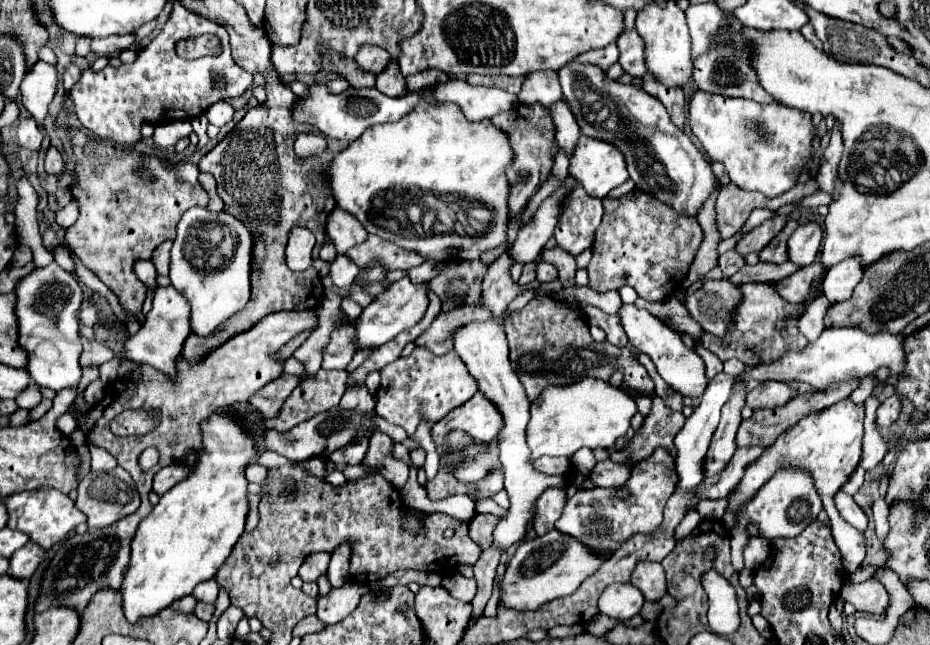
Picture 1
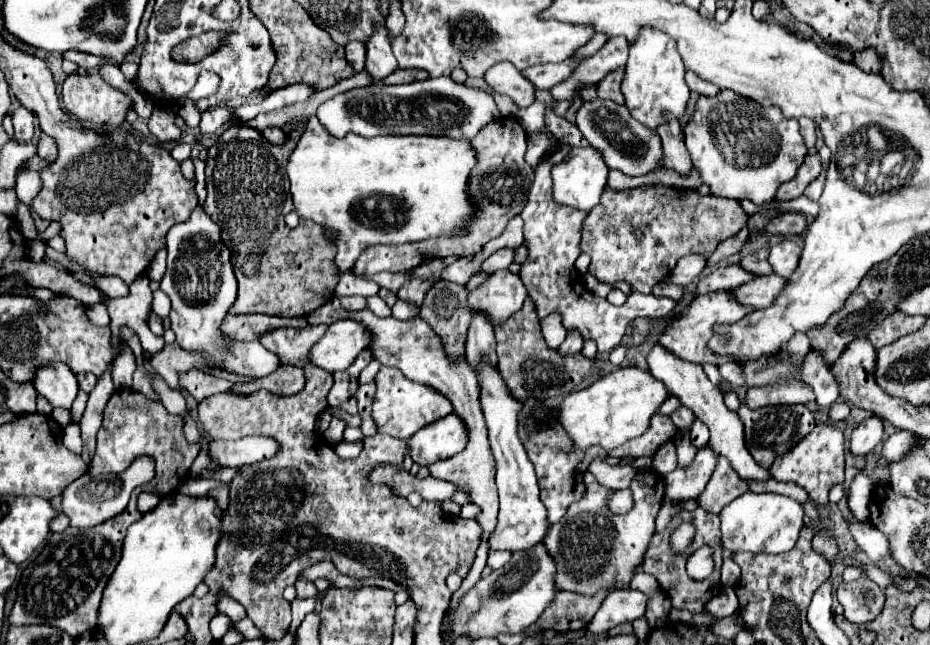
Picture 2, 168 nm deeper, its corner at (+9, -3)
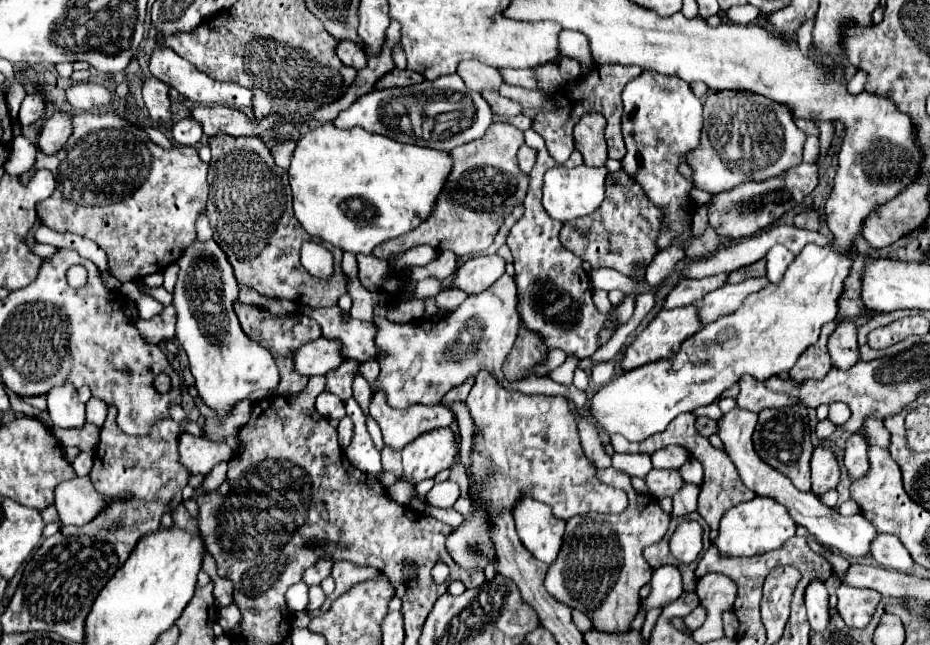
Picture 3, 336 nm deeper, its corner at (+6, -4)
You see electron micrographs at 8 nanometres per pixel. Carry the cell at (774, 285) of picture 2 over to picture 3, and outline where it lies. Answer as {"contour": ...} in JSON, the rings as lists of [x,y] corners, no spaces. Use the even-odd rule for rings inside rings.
{"contour":[[[747,278],[739,284],[725,284],[713,292],[705,294],[705,298],[701,300],[701,306],[699,306],[699,322],[705,326],[723,314],[731,314],[733,310],[737,310],[741,306],[745,296],[761,290],[767,284],[769,284],[767,278],[757,278],[757,280]]]}

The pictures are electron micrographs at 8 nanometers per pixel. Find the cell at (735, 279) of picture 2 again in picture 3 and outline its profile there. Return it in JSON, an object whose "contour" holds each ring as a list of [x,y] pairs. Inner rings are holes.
{"contour":[[[719,274],[719,276],[709,276],[709,278],[701,278],[701,280],[685,280],[679,282],[665,298],[663,308],[671,310],[671,308],[679,308],[679,306],[689,306],[689,304],[697,304],[701,302],[703,294],[721,288],[727,280],[727,274]]]}

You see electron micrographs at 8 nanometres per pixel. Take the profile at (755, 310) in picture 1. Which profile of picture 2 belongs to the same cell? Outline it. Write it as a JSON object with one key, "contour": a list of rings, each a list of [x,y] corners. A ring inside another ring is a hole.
{"contour":[[[722,291],[722,293],[706,293],[706,295],[698,295],[684,311],[682,315],[676,319],[676,321],[668,321],[666,323],[666,329],[664,333],[660,335],[660,345],[664,345],[668,351],[672,351],[676,357],[682,357],[686,361],[694,361],[694,363],[712,363],[716,367],[720,367],[722,363],[740,363],[736,357],[732,355],[716,355],[708,349],[708,341],[712,339],[714,335],[714,325],[718,323],[726,323],[726,325],[732,325],[732,323],[738,323],[742,317],[750,315],[752,311],[756,311],[754,307],[750,305],[742,305],[738,303],[738,299],[730,293],[730,291]]]}

